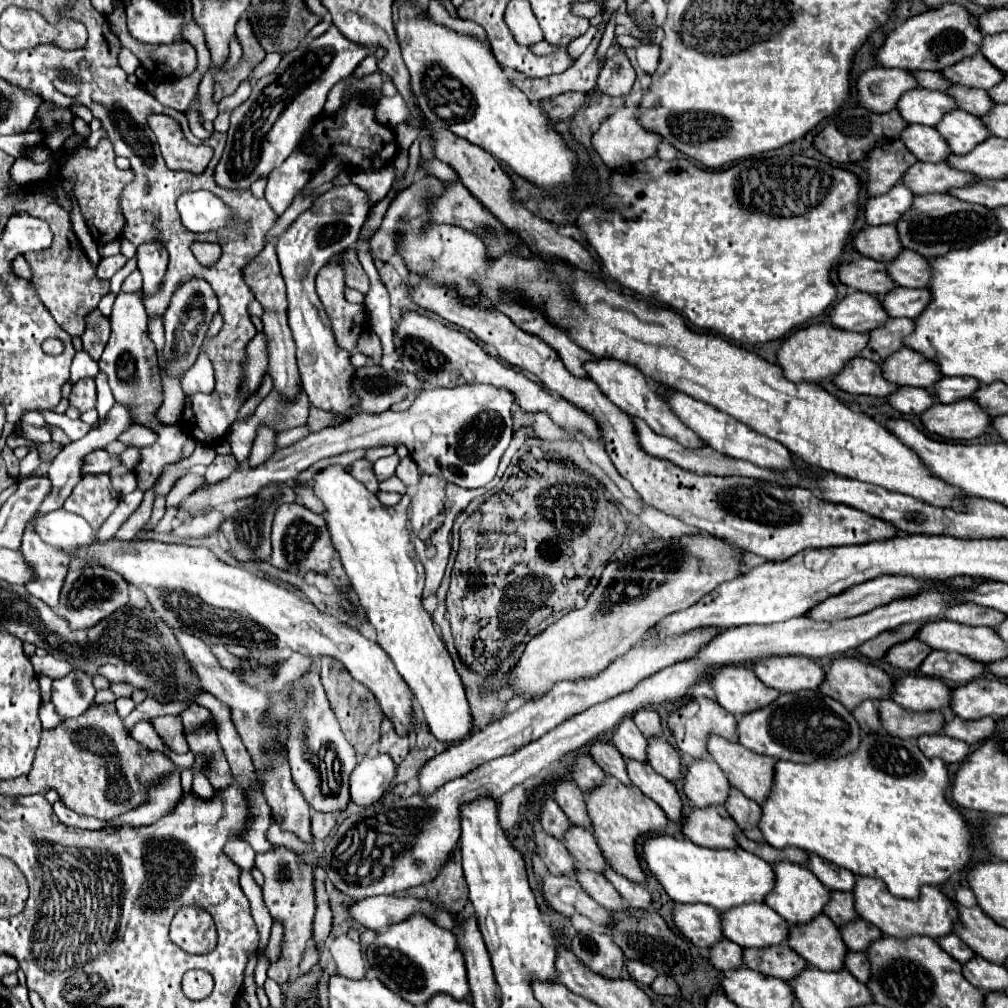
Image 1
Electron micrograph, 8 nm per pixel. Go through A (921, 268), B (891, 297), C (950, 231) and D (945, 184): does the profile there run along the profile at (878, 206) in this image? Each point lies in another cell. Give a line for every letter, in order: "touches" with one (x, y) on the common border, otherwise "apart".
A: apart
B: apart
C: touches (905, 211)
D: touches (907, 188)

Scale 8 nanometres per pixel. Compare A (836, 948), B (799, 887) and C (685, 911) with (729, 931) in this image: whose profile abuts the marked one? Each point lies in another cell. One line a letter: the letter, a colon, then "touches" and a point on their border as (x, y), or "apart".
A: touches (787, 933)
B: touches (777, 913)
C: touches (720, 925)

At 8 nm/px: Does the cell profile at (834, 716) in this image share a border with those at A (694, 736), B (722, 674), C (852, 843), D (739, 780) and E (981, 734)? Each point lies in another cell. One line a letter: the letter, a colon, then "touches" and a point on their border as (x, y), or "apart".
A: touches (736, 728)
B: touches (760, 707)
C: touches (822, 759)
D: touches (755, 751)
E: apart

